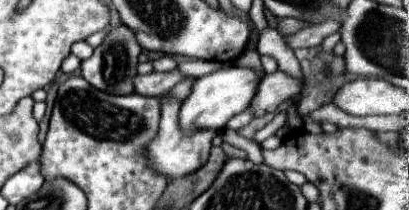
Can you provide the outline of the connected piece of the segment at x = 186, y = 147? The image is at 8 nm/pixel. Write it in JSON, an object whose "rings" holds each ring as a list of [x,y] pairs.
{"rings":[[[162,97],[162,101],[164,103],[162,103],[160,131],[158,131],[156,139],[152,139],[148,145],[148,157],[150,157],[152,167],[158,173],[162,173],[168,179],[176,179],[176,177],[192,173],[194,169],[200,169],[208,161],[212,139],[216,137],[218,131],[202,129],[202,133],[194,133],[194,137],[186,137],[186,133],[182,133],[182,129],[178,129],[178,109],[180,109],[182,101],[176,97]]]}

